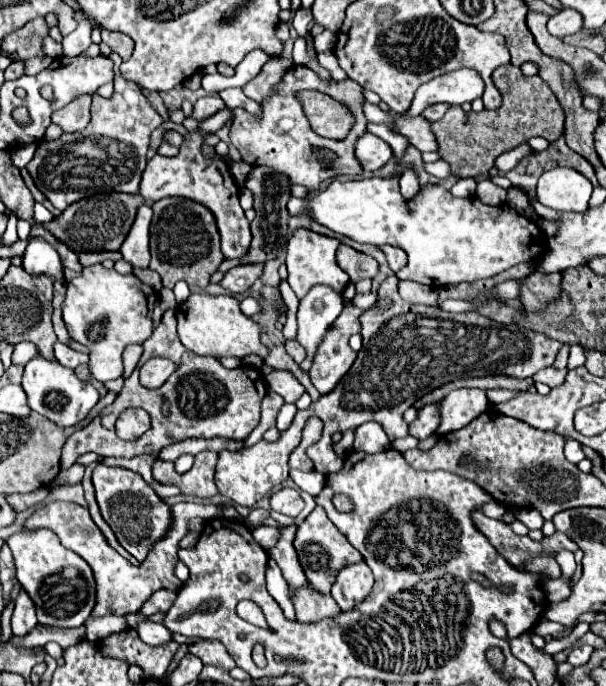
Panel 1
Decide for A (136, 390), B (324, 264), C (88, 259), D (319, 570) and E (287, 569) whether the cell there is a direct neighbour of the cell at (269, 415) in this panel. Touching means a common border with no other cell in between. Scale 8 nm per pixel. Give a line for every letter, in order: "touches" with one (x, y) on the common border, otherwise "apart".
A: touches (259, 418)
B: apart
C: apart
D: apart
E: apart

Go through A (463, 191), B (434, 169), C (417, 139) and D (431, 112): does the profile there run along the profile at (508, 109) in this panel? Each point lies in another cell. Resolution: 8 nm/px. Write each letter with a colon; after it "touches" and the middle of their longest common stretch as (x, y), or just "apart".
A: touches (466, 177)
B: touches (448, 163)
C: touches (434, 136)
D: touches (443, 116)

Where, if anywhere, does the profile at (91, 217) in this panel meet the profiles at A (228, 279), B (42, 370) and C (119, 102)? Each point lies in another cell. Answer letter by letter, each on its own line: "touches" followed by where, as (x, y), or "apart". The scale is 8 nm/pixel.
A: apart
B: apart
C: touches (96, 193)

